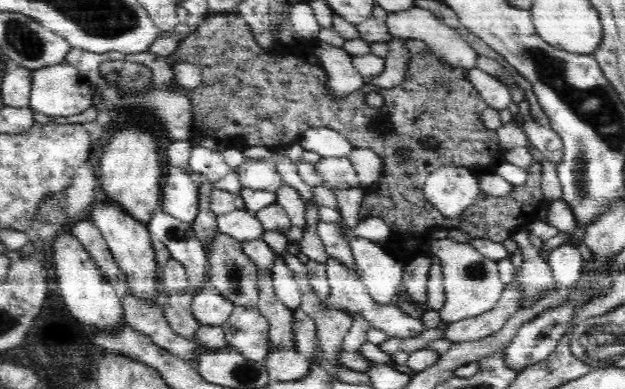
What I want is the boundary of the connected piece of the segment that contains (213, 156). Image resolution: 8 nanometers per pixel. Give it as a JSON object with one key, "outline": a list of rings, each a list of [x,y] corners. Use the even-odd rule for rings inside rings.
{"outline":[[[191,143],[192,149],[189,157],[189,167],[192,173],[202,174],[214,183],[223,179],[232,168],[224,161],[222,152],[212,151],[203,145]]]}

